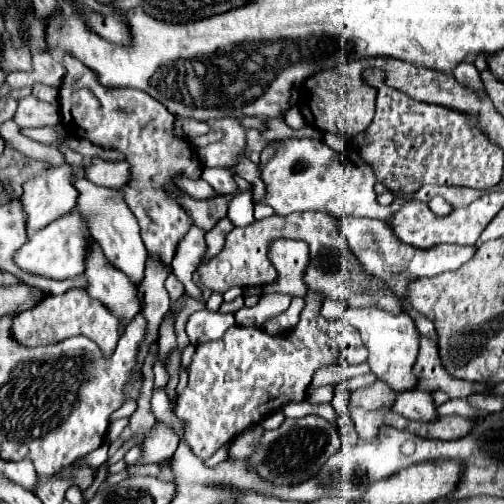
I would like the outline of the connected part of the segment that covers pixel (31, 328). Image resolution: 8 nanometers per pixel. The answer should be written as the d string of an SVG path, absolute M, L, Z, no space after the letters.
M73 289L59 297L47 295L39 307L25 311L13 319L13 339L21 341L25 347L39 347L57 343L75 335L85 335L91 341L95 341L103 353L103 357L109 357L119 341L119 323L117 319L101 305L97 299L87 297L85 289Z

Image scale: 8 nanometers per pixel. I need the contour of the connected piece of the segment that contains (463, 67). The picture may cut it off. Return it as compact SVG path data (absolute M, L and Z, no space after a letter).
M465 61L459 63L459 65L451 71L451 75L453 75L461 85L467 85L467 87L471 87L471 89L483 89L481 77L479 77L475 65L471 65L471 63L465 63Z

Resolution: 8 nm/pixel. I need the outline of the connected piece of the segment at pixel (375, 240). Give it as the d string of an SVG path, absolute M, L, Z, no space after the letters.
M343 217L343 219L339 219L339 231L349 241L349 249L357 257L363 273L367 273L367 275L383 281L397 295L397 299L401 301L403 313L407 313L409 317L413 317L413 321L417 323L419 333L427 335L433 341L437 341L437 333L433 329L433 323L427 317L423 317L421 313L413 311L413 307L405 301L407 299L405 287L411 281L415 281L415 279L459 269L463 263L467 263L475 255L475 247L437 245L437 247L431 247L431 249L409 249L409 245L405 245L405 243L397 241L397 237L393 237L393 233L389 231L389 227L387 227L385 221L361 219L361 217Z

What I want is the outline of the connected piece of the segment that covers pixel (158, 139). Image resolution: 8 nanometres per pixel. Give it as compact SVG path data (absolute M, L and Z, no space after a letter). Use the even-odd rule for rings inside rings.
M65 53L63 65L67 69L67 75L63 77L59 107L63 113L61 121L63 121L65 129L73 137L89 139L95 145L111 147L111 149L125 153L127 163L131 165L131 183L125 187L125 203L129 205L133 215L137 215L137 223L141 227L141 239L143 239L147 251L169 265L173 259L173 253L177 249L177 243L189 231L189 227L193 223L187 217L187 213L179 207L179 203L175 201L177 197L173 193L167 193L163 187L175 187L175 183L171 181L173 175L187 175L191 179L199 179L201 163L199 163L197 153L191 149L191 145L187 141L177 139L171 133L175 117L149 93L139 91L139 89L129 89L129 87L107 89L105 85L101 85L97 81L97 75L87 65L77 61L71 53ZM81 87L87 87L89 91L93 91L101 103L103 117L97 117L97 121L93 121L93 125L89 125L89 123L79 125L71 117L71 111L69 111L71 109L69 97L73 95L73 91L77 91Z

